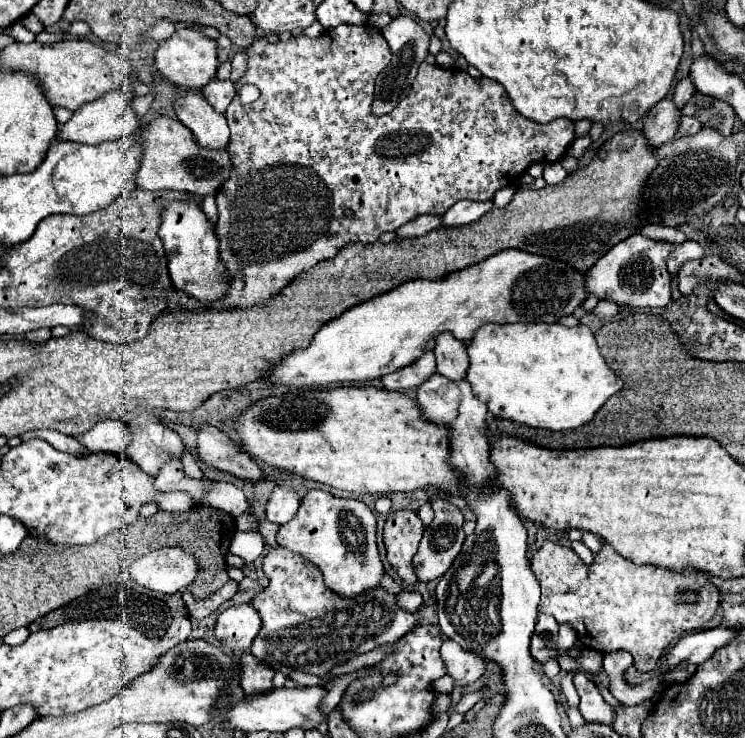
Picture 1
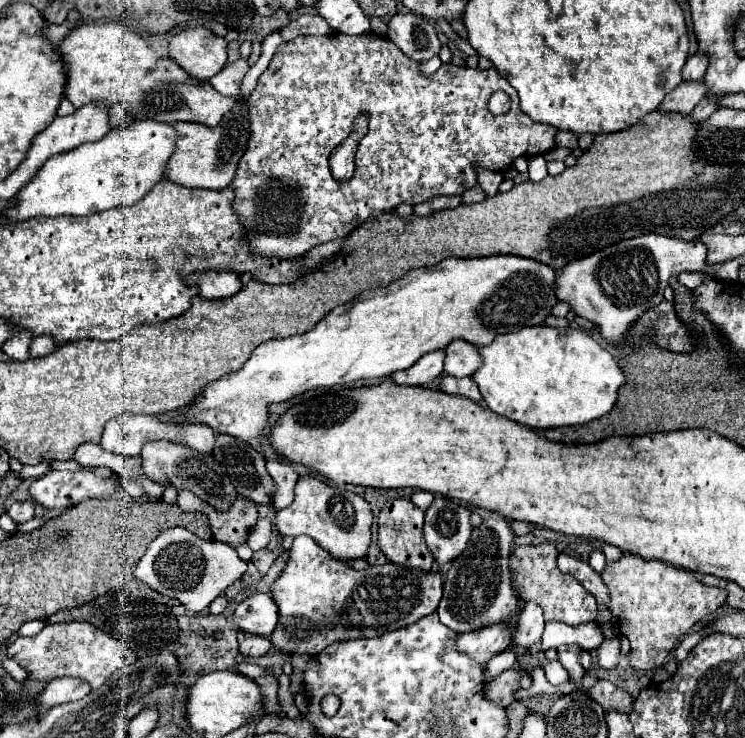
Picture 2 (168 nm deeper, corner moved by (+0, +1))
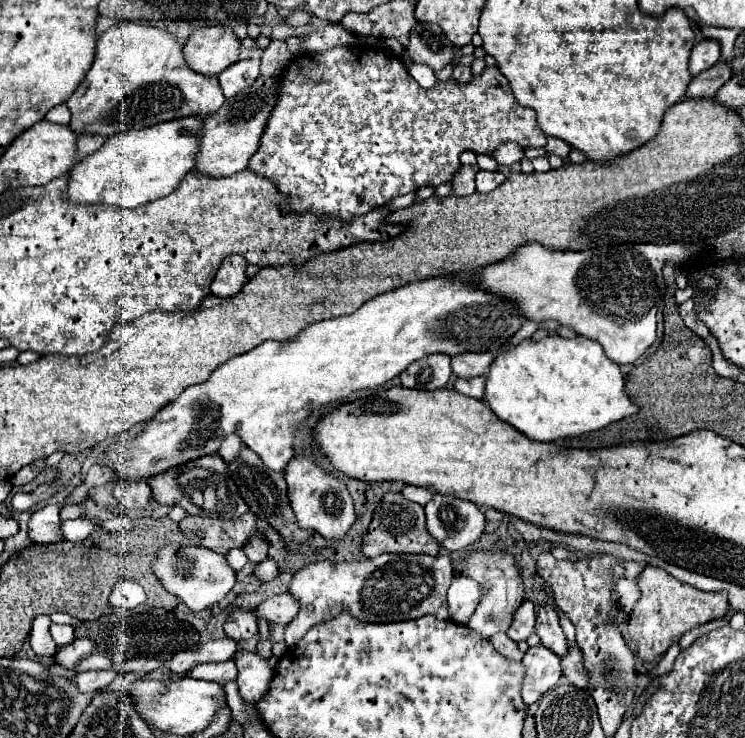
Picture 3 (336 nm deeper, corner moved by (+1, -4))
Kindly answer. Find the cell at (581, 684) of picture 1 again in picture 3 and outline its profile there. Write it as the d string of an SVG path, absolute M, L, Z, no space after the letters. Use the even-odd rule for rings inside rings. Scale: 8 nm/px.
M542 602L538 606L536 634L540 636L542 644L546 644L554 654L562 656L562 652L566 652L566 636L558 624L558 614L554 612L554 606L548 602Z

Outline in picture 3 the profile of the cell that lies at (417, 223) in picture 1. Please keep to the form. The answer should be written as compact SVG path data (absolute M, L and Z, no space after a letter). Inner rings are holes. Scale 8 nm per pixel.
M474 164L474 166L460 166L454 174L454 184L452 182L446 182L444 186L438 186L436 188L436 194L438 196L450 196L450 194L456 194L456 196L464 196L464 194L470 194L476 190L476 184L474 184L474 178L476 178L476 172L480 168Z

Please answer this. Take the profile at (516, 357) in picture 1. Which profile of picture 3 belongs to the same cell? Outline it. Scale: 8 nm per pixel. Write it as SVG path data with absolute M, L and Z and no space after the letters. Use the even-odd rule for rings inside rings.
M546 336L540 342L524 340L516 348L502 350L496 356L494 364L490 366L484 398L500 420L508 422L530 440L540 440L540 442L554 442L554 440L582 436L592 430L606 428L608 424L638 412L638 406L624 392L624 376L620 368L612 360L608 360L608 356L604 354L598 342L582 336L574 336L574 338Z

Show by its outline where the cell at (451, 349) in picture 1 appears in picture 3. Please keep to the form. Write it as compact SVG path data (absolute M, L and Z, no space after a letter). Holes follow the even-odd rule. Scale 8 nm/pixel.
M474 352L474 354L458 354L452 358L452 370L460 378L474 378L488 372L494 362L492 352Z

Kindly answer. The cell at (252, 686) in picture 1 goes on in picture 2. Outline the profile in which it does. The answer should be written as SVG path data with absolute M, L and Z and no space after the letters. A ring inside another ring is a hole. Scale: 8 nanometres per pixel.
M239 631L239 653L243 657L265 657L271 649L271 641L267 637L257 637L257 635L247 635Z

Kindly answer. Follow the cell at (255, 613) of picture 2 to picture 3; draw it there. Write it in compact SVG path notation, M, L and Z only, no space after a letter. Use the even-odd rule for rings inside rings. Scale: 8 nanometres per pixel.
M280 594L274 598L268 598L264 602L258 604L260 614L274 624L288 624L296 618L296 614L300 612L300 604L292 594Z

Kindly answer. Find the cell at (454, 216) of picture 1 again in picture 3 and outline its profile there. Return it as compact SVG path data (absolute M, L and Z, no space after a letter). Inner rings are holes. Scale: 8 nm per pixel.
M480 170L480 172L476 174L476 192L486 194L486 192L490 192L490 190L498 188L504 180L506 180L506 176L504 176L500 170L496 170L496 172Z

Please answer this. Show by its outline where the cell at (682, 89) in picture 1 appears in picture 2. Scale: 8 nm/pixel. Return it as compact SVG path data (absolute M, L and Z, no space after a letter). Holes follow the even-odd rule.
M693 55L687 59L685 67L683 67L683 81L701 81L707 69L707 57L703 55Z

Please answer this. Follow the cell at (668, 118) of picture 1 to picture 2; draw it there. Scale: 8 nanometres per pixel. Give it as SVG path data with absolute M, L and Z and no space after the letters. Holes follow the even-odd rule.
M681 83L675 87L671 93L665 95L663 103L659 105L657 111L661 113L679 113L679 115L689 115L693 107L707 95L707 85L705 83Z

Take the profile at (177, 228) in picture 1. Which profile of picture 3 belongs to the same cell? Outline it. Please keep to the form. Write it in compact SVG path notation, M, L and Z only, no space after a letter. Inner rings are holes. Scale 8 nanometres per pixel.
M240 254L226 256L216 272L210 289L216 296L234 296L246 284L246 258Z

